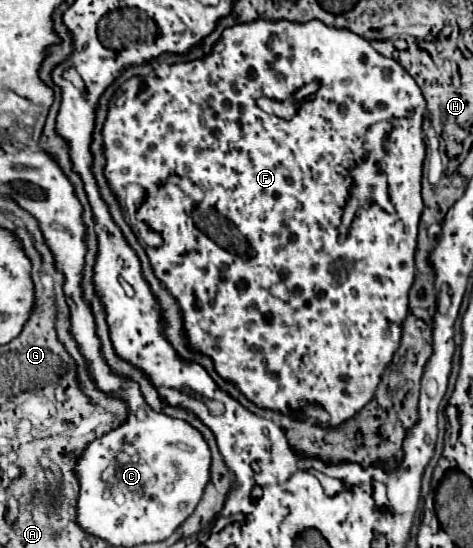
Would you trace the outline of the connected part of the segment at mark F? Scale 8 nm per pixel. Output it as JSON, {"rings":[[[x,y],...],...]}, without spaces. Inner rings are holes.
{"rings":[[[248,21],[248,23],[238,23],[234,27],[228,27],[222,31],[222,37],[216,41],[216,45],[212,47],[212,51],[208,55],[204,55],[202,59],[182,61],[182,63],[170,65],[170,75],[164,77],[164,81],[160,81],[156,75],[130,77],[126,81],[126,103],[122,107],[108,111],[104,127],[102,127],[104,157],[106,157],[104,176],[117,198],[120,201],[125,198],[121,203],[125,220],[131,226],[138,241],[143,246],[147,246],[146,254],[149,260],[156,261],[152,265],[154,275],[162,281],[162,285],[170,291],[170,295],[180,305],[180,313],[182,313],[182,321],[184,321],[182,335],[186,339],[186,345],[192,353],[210,357],[214,363],[214,371],[222,379],[236,383],[236,387],[242,391],[242,395],[248,401],[252,401],[256,407],[272,409],[272,411],[278,411],[284,415],[286,413],[292,415],[296,411],[302,411],[304,405],[316,403],[316,405],[326,409],[326,413],[332,417],[334,425],[340,425],[348,419],[354,419],[358,415],[358,411],[374,399],[378,383],[380,383],[386,367],[390,365],[390,361],[400,345],[402,323],[408,315],[408,291],[412,287],[414,271],[416,271],[414,253],[416,253],[416,239],[418,239],[418,221],[420,221],[420,213],[424,209],[424,203],[420,197],[422,163],[426,157],[426,143],[424,143],[424,135],[422,135],[424,111],[426,111],[426,101],[422,97],[420,87],[394,59],[380,55],[360,35],[356,35],[348,29],[328,27],[322,21],[306,21],[306,23]],[[314,81],[320,83],[320,89],[316,91],[315,95],[300,103],[296,117],[290,121],[280,119],[276,115],[268,115],[256,105],[256,99],[260,95],[282,101],[282,99],[290,97],[296,89],[300,89],[302,85]],[[390,118],[392,118],[394,131],[388,137],[388,155],[384,159],[384,165],[386,165],[386,173],[394,175],[394,177],[390,177],[392,181],[388,181],[388,189],[392,187],[390,189],[390,203],[394,205],[394,213],[386,215],[380,207],[370,205],[366,211],[358,213],[358,217],[352,223],[352,229],[348,231],[348,237],[340,239],[338,227],[341,222],[342,207],[348,203],[348,199],[352,197],[352,191],[354,191],[352,189],[354,177],[352,177],[350,169],[366,159],[362,135],[366,135],[370,125],[390,120]],[[360,253],[364,253],[364,261],[360,261],[360,265],[356,265],[356,257]]]}

